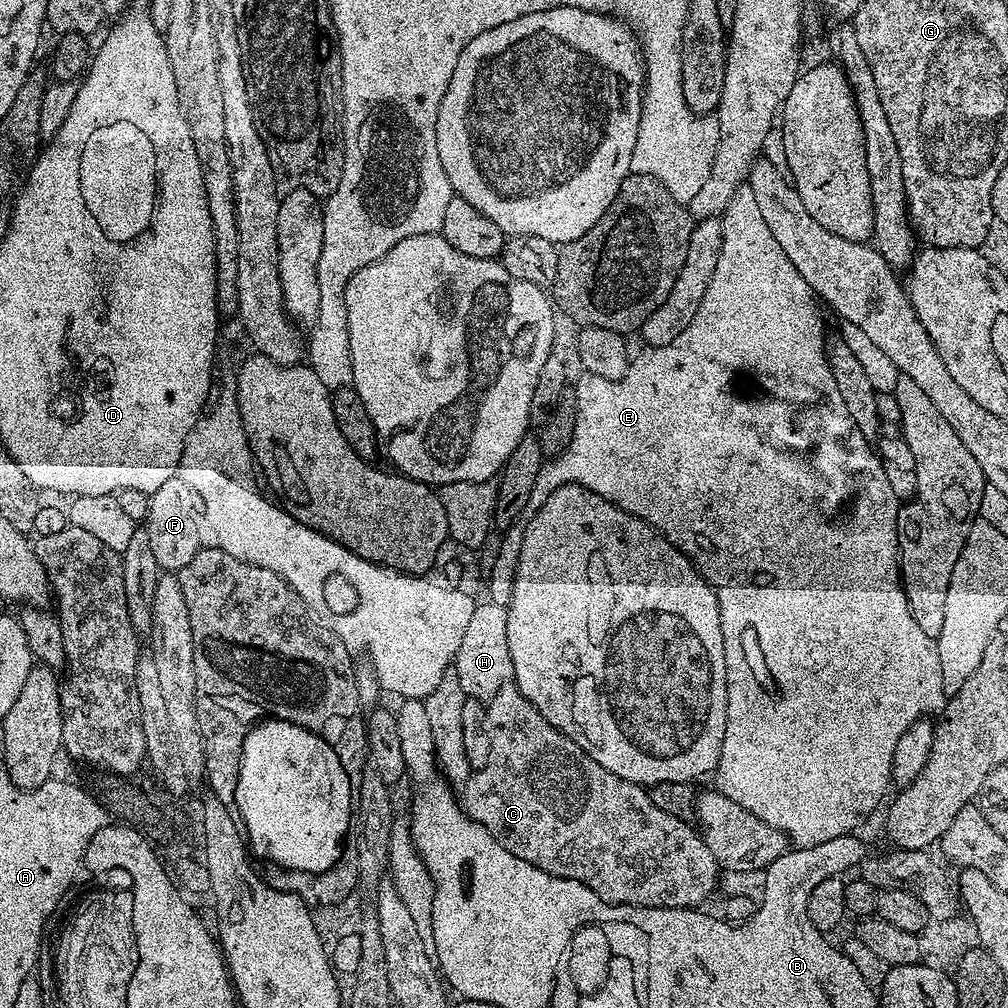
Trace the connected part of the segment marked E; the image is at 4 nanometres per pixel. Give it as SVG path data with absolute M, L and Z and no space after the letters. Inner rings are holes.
M747 182L738 190L734 190L734 198L725 206L722 213L722 250L718 254L718 266L714 266L714 278L710 278L710 286L706 286L706 294L702 294L702 302L694 313L694 319L690 321L690 326L674 338L666 346L657 348L645 347L644 352L640 352L631 357L628 361L626 374L622 374L620 380L607 380L597 376L580 374L574 380L574 395L576 398L576 421L574 422L574 434L570 438L570 446L567 450L558 456L553 456L547 462L541 463L540 473L534 482L534 490L530 490L530 502L526 502L524 512L531 514L537 512L546 502L550 494L554 494L564 484L577 484L602 498L606 498L614 506L642 518L651 528L657 528L666 539L682 554L688 556L688 560L700 572L705 582L707 582L718 598L718 610L720 611L720 621L722 622L722 638L724 639L724 661L726 662L726 682L728 683L728 705L726 706L726 734L722 738L722 754L720 761L714 773L715 791L726 794L730 802L738 802L754 814L754 818L762 818L774 830L783 832L789 841L797 848L806 846L818 846L818 842L830 842L830 838L842 838L857 831L856 827L875 810L880 804L880 799L884 796L884 791L890 788L892 784L892 763L894 762L894 750L898 747L898 740L906 730L918 719L927 717L928 712L939 713L946 703L944 687L942 686L942 665L938 662L938 650L936 641L928 636L918 627L918 622L914 622L914 614L910 614L908 599L904 593L904 586L900 574L900 543L898 542L898 514L902 507L902 502L894 494L889 480L886 479L886 470L882 470L880 457L874 451L873 445L865 436L860 433L858 426L854 426L854 418L850 418L850 413L846 411L846 405L842 402L842 394L838 394L838 386L834 382L834 374L830 374L828 359L824 353L826 335L824 336L824 316L820 313L822 309L821 301L818 299L812 287L794 270L790 258L782 254L782 246L770 234L770 229L762 219L762 213L758 210L758 201L754 199L754 190L750 190Z

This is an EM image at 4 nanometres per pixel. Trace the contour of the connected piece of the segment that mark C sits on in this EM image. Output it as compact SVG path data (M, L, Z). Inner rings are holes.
M515 683L504 684L502 690L498 690L498 694L494 694L494 698L487 701L486 707L488 729L490 730L490 762L486 762L486 766L475 769L468 777L468 781L462 785L462 792L464 792L462 807L470 819L486 826L486 830L490 830L492 837L506 850L510 850L510 854L538 866L538 870L546 870L546 874L582 882L587 888L594 890L594 894L598 894L598 898L602 898L608 905L627 906L632 910L638 908L694 908L703 905L717 891L717 889L715 890L716 879L722 876L721 866L714 858L714 854L710 854L710 846L706 846L699 831L689 821L679 820L674 818L674 814L665 814L663 810L658 810L658 806L654 806L654 802L650 802L647 791L641 785L626 782L622 778L618 778L618 774L610 774L606 770L606 766L598 766L598 762L594 762L594 758L590 758L588 752L579 748L566 734L562 734L554 726L550 726L550 722L546 722L546 718L542 718L542 714L538 714L536 707L521 694Z

